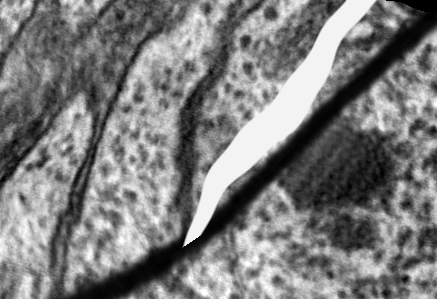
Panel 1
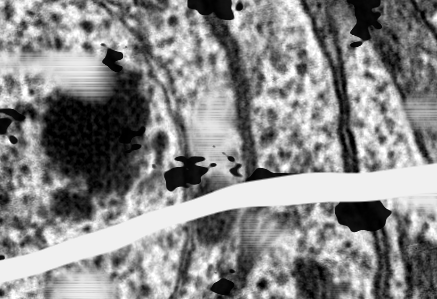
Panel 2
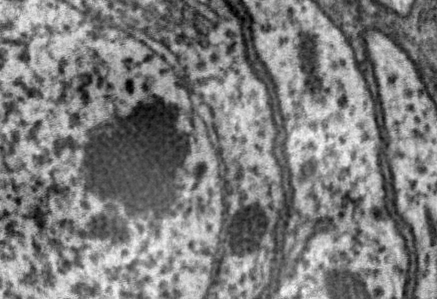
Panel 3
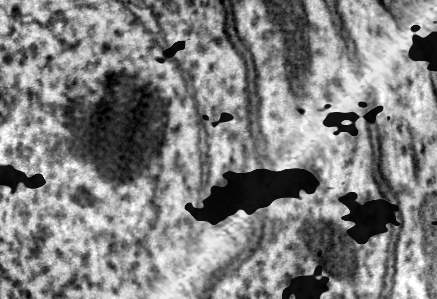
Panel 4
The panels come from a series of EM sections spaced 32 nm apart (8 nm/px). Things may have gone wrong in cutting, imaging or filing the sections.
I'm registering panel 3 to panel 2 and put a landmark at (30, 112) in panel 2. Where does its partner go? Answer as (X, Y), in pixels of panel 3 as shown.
(69, 143)

